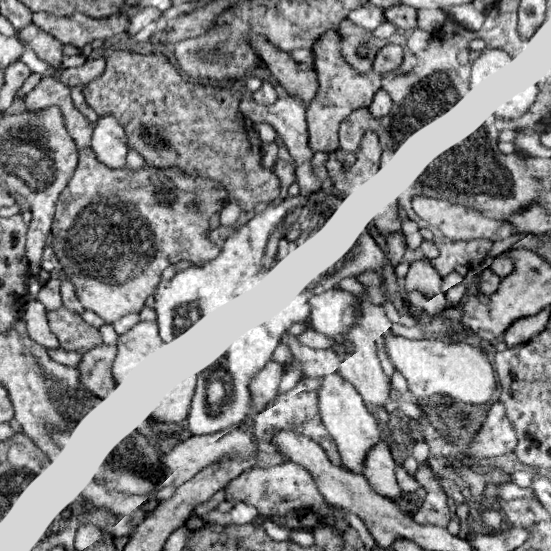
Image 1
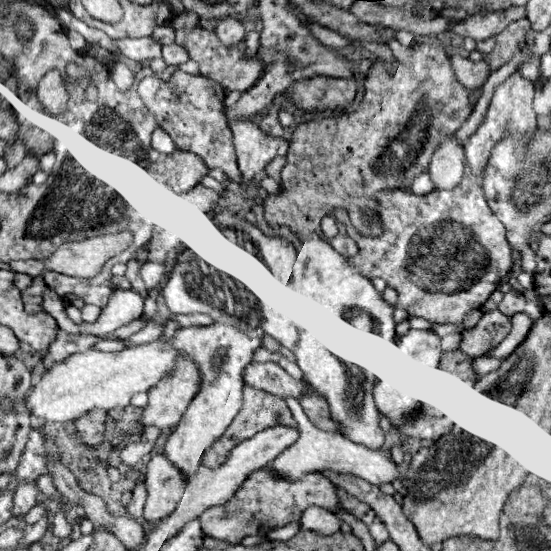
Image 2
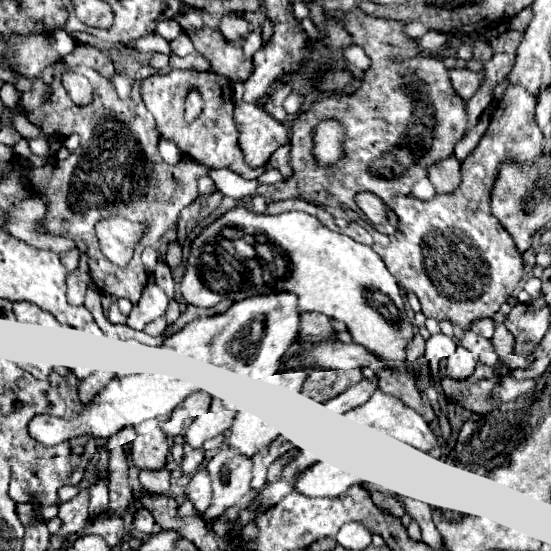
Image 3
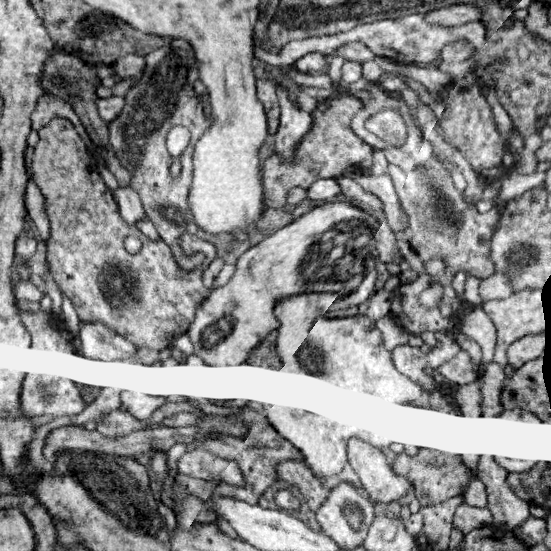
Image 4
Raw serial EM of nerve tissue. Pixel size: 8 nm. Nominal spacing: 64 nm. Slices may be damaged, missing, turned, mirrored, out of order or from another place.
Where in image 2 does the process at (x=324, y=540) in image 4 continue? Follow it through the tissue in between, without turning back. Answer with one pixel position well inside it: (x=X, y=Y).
(x=319, y=450)

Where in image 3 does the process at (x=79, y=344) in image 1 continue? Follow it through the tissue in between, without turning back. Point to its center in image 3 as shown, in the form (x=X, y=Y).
(x=503, y=340)

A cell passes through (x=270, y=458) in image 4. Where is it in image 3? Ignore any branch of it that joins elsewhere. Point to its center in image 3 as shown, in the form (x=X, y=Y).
(x=315, y=327)

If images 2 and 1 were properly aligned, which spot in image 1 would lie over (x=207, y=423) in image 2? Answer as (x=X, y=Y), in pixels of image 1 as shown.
(x=334, y=400)

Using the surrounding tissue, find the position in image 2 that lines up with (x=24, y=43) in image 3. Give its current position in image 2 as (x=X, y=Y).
(x=38, y=29)

